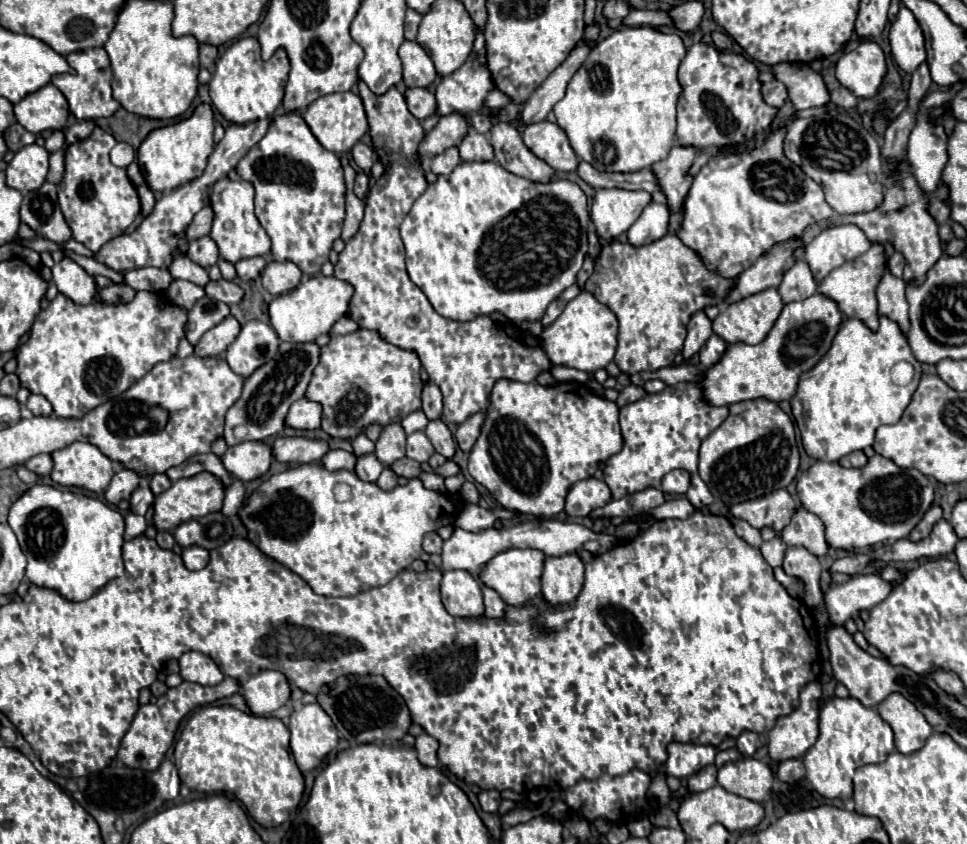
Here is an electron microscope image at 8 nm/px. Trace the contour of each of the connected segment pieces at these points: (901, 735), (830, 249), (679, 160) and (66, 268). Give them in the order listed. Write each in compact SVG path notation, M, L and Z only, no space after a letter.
M890 694L884 702L878 704L878 714L894 730L896 750L902 754L912 754L920 750L928 736L932 734L926 718L916 710L916 706L900 694Z
M836 226L820 232L804 250L804 260L808 262L814 280L820 284L834 268L862 256L872 242L864 232L854 226Z
M674 146L670 150L670 156L662 162L656 162L652 166L654 174L658 176L658 182L662 190L668 196L670 206L670 234L676 234L680 222L682 222L682 202L688 194L688 188L692 184L692 178L688 176L688 168L692 166L694 156L700 154L696 148L688 146Z
M64 258L52 266L52 280L58 286L58 292L68 296L76 304L94 304L96 302L96 282L94 278L80 268L74 260Z

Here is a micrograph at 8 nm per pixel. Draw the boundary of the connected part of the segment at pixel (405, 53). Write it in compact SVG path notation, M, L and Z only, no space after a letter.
M404 42L400 46L400 60L404 70L404 84L408 88L428 88L436 80L436 68L426 50L418 42Z

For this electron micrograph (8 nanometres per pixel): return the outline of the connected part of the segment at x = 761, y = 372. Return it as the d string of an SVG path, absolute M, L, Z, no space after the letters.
M820 292L806 300L790 302L782 308L776 324L760 344L750 346L740 342L728 346L726 354L716 366L706 370L698 386L712 406L726 406L752 398L766 398L772 402L790 400L796 394L800 376L812 370L830 350L840 324L842 312L838 304Z

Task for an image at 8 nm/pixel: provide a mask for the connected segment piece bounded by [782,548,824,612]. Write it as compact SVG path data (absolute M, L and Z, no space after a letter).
M788 548L784 558L784 572L804 582L804 602L810 608L818 608L824 612L824 592L820 588L820 572L822 566L814 554L806 548Z

